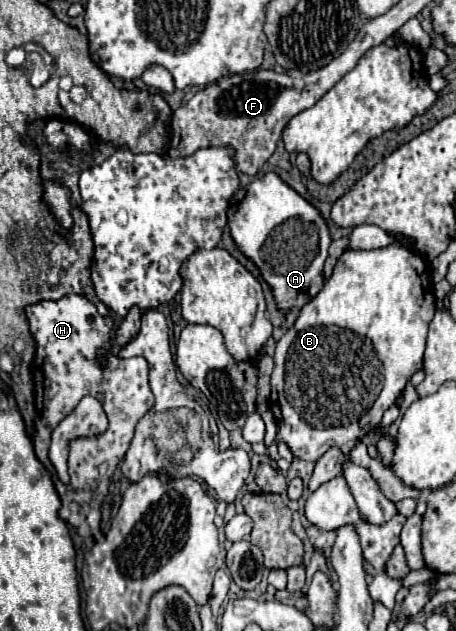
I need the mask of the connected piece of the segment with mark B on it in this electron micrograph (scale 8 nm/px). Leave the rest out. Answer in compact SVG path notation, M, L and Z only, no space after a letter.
M392 242L392 244L388 244L384 248L376 248L376 250L352 250L352 248L344 250L344 254L338 258L334 272L328 278L328 282L324 284L324 288L318 292L316 298L312 298L300 310L294 326L276 344L272 388L278 392L278 404L280 404L280 412L282 412L282 420L278 422L276 440L288 444L288 448L292 450L294 456L298 456L302 460L312 460L312 462L316 462L332 446L338 446L344 454L348 454L352 450L352 446L362 436L370 434L378 426L378 422L382 420L382 414L394 404L396 396L404 390L410 376L422 368L426 332L428 332L428 324L434 316L434 308L436 308L436 298L434 298L434 290L432 290L432 278L430 278L428 262L418 252L414 252L414 248L408 248L400 242Z

